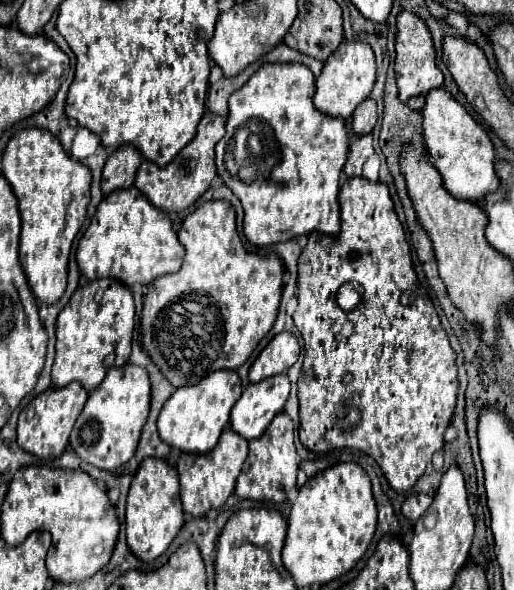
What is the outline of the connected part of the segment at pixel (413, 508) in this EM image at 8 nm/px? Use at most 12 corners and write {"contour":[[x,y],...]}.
{"contour":[[412,494],[402,504],[402,514],[416,520],[426,512],[432,498]]}

